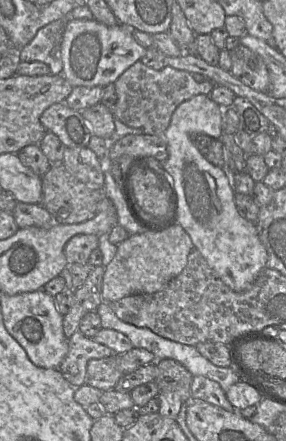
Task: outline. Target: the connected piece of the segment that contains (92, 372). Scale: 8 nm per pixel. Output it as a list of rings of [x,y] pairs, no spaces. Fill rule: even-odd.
[[[118,354],[92,359],[87,364],[85,384],[101,391],[113,390],[123,376],[118,366]]]

